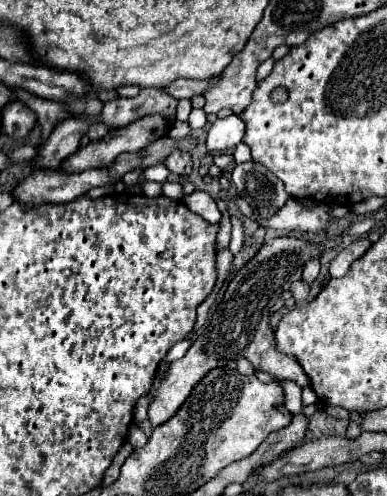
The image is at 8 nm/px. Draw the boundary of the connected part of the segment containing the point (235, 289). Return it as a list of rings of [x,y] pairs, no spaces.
[[[279,236],[265,242],[259,254],[251,262],[247,262],[229,282],[221,304],[213,312],[211,322],[199,332],[199,338],[191,344],[187,354],[181,360],[171,362],[171,368],[161,382],[155,380],[151,390],[155,398],[149,406],[151,424],[159,426],[167,422],[183,406],[185,398],[191,394],[191,390],[209,370],[225,366],[227,362],[237,358],[247,358],[255,366],[255,370],[263,370],[271,376],[281,376],[285,380],[295,380],[303,388],[309,386],[309,378],[303,374],[301,364],[295,358],[285,356],[275,348],[275,336],[269,326],[269,314],[271,314],[271,306],[279,300],[283,292],[289,290],[291,282],[301,280],[303,266],[307,264],[307,260],[321,258],[325,250],[335,246],[337,246],[335,240],[309,242],[293,236]]]

